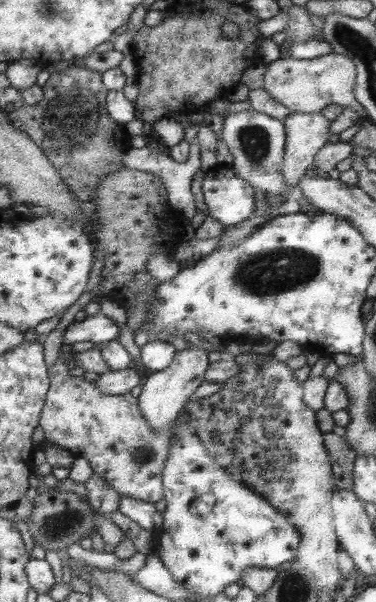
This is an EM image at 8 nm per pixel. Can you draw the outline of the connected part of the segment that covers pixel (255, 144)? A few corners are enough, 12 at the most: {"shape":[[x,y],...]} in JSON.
{"shape":[[249,109],[224,120],[240,177],[287,194],[282,120]]}

